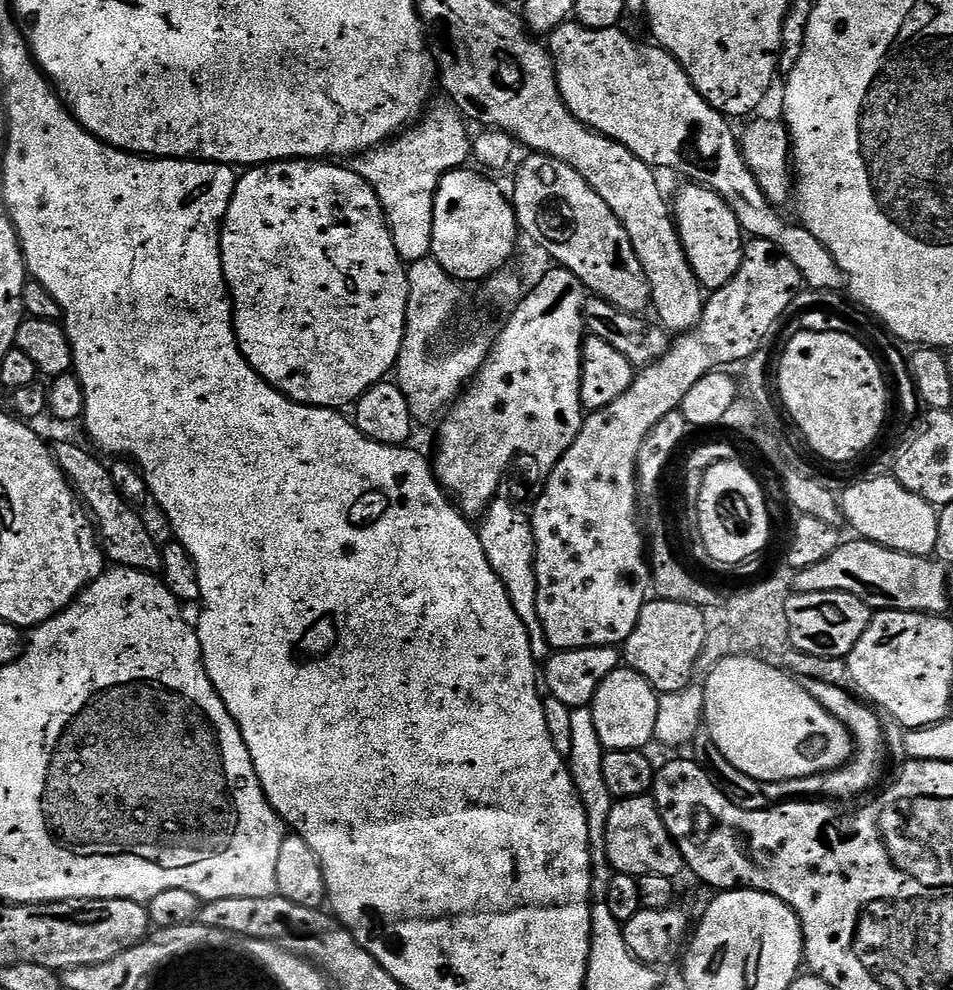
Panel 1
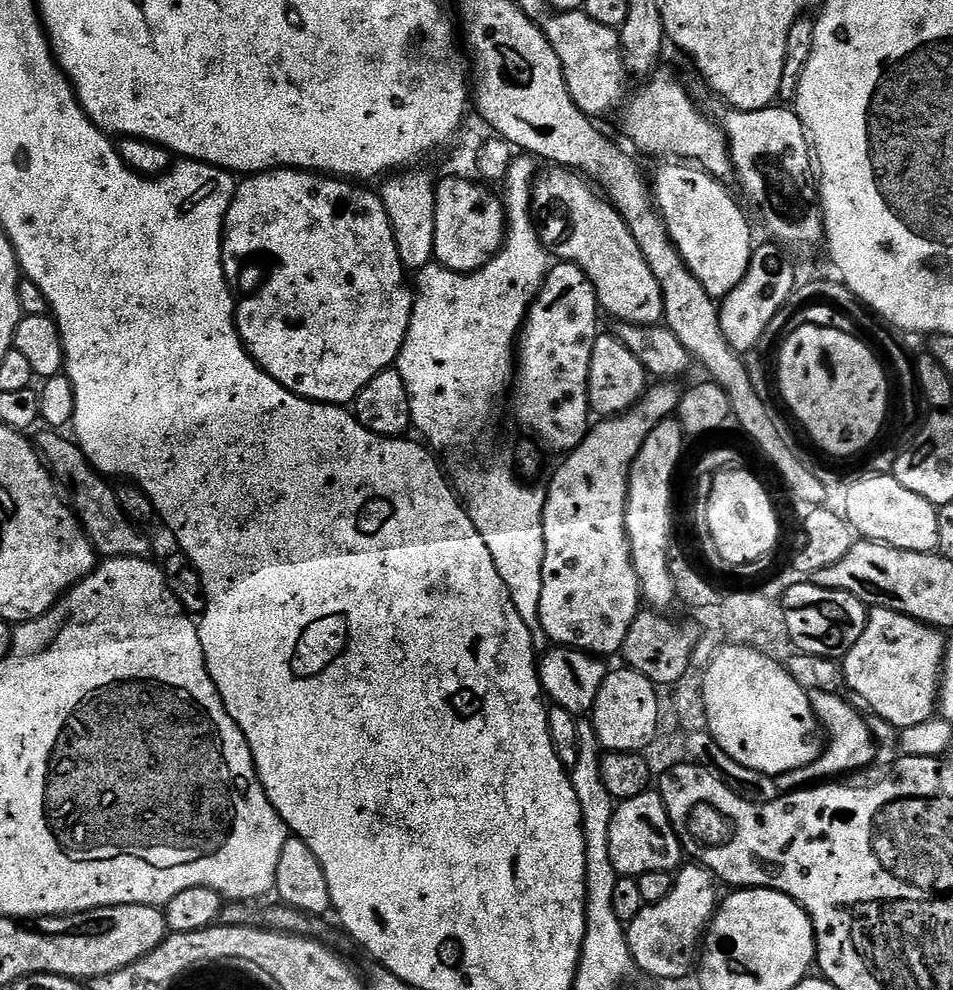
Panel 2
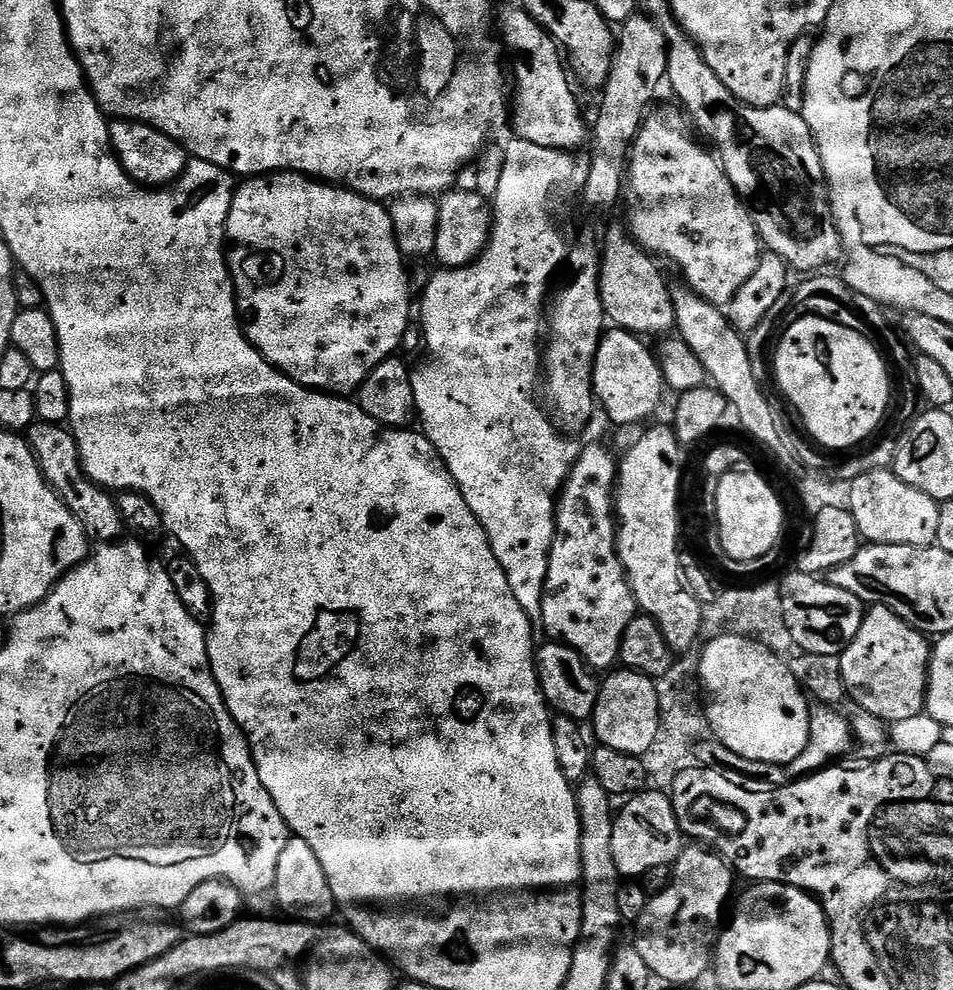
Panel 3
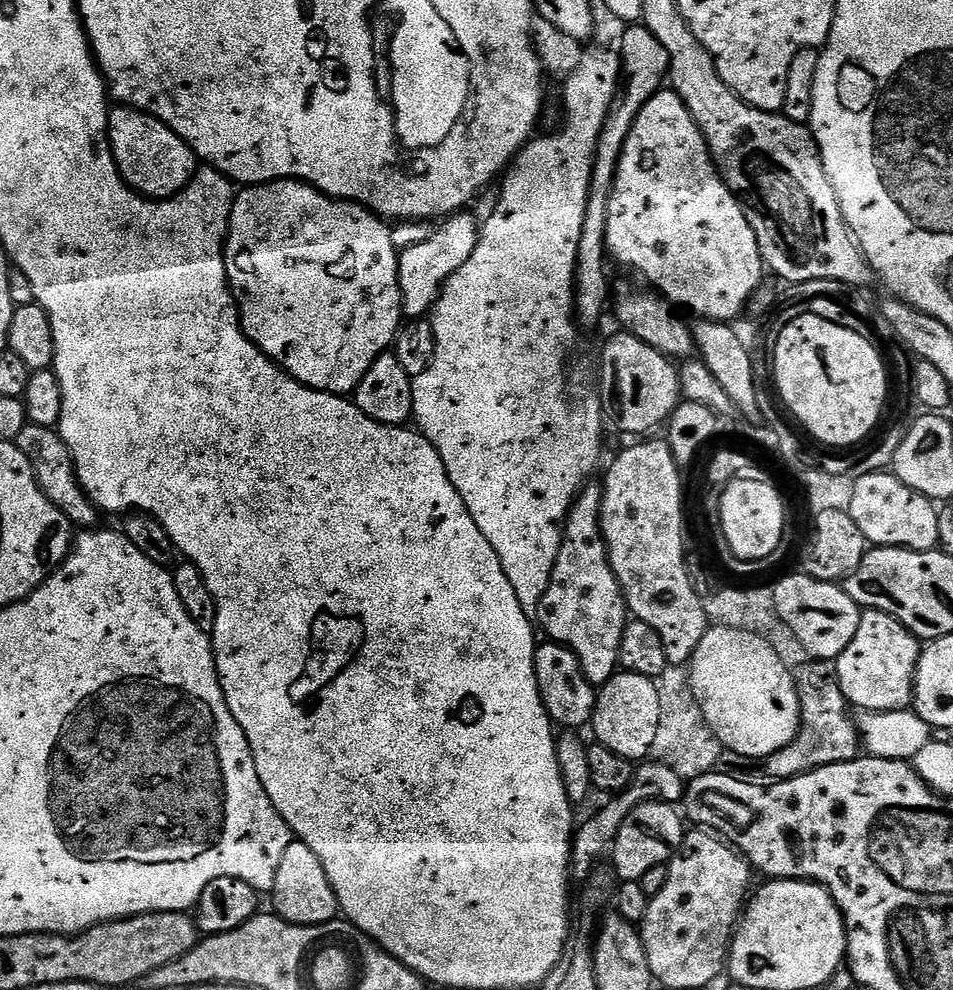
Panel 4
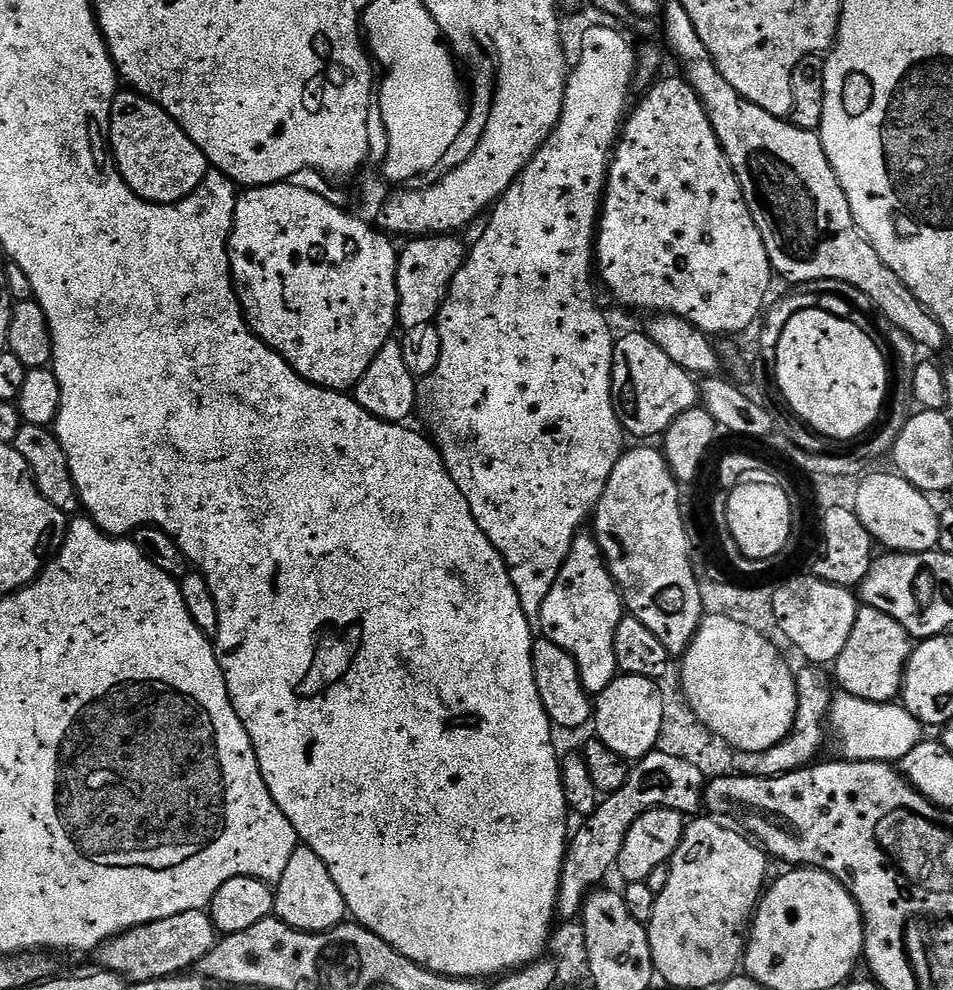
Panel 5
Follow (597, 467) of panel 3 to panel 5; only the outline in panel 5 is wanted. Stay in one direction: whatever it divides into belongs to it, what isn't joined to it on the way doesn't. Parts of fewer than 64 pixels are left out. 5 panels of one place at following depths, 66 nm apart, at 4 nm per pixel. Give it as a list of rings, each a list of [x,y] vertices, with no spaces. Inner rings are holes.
[[[581,531],[570,546],[570,554],[566,554],[566,562],[558,578],[554,578],[554,586],[550,586],[550,594],[546,594],[546,602],[542,602],[538,632],[543,639],[562,646],[562,650],[566,650],[566,654],[574,658],[578,674],[582,678],[582,686],[590,694],[606,690],[606,686],[610,686],[610,682],[618,675],[614,658],[614,634],[618,630],[618,622],[624,619],[625,615],[624,601],[608,572],[608,564],[600,552],[600,543],[591,531]]]

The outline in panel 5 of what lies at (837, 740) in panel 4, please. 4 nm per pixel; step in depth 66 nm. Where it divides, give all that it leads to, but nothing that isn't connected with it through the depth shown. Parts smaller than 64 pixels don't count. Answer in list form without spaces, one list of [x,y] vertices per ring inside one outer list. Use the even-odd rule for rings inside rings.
[[[804,666],[804,668],[795,673],[796,678],[796,717],[792,723],[792,729],[788,731],[788,736],[782,738],[782,742],[778,742],[770,750],[765,752],[746,752],[743,753],[742,763],[744,772],[759,772],[761,776],[785,776],[787,772],[796,772],[799,768],[806,768],[809,764],[817,759],[816,756],[820,752],[820,747],[824,744],[824,736],[826,740],[826,729],[829,727],[828,712],[832,708],[833,689],[828,689],[828,680],[830,684],[830,676],[828,676],[823,667],[820,666]]]

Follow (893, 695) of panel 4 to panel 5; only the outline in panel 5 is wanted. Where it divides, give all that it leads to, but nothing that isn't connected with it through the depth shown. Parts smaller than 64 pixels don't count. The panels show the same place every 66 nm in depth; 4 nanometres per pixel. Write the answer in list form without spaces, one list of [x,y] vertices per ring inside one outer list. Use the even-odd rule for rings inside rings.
[[[861,607],[856,613],[854,630],[850,630],[850,638],[846,638],[846,646],[834,662],[834,680],[840,683],[839,691],[870,702],[886,704],[895,701],[904,687],[904,667],[912,656],[913,647],[913,637],[898,621],[890,618],[890,614]]]

